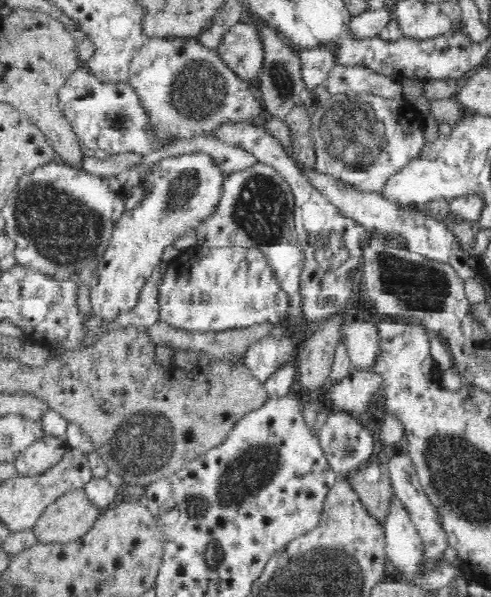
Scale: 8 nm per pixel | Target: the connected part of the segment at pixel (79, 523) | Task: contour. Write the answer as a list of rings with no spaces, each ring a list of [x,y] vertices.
[[[82,488],[74,489],[51,502],[48,508],[36,519],[30,531],[36,544],[76,541],[85,532],[88,532],[100,511],[100,508],[86,498]]]

